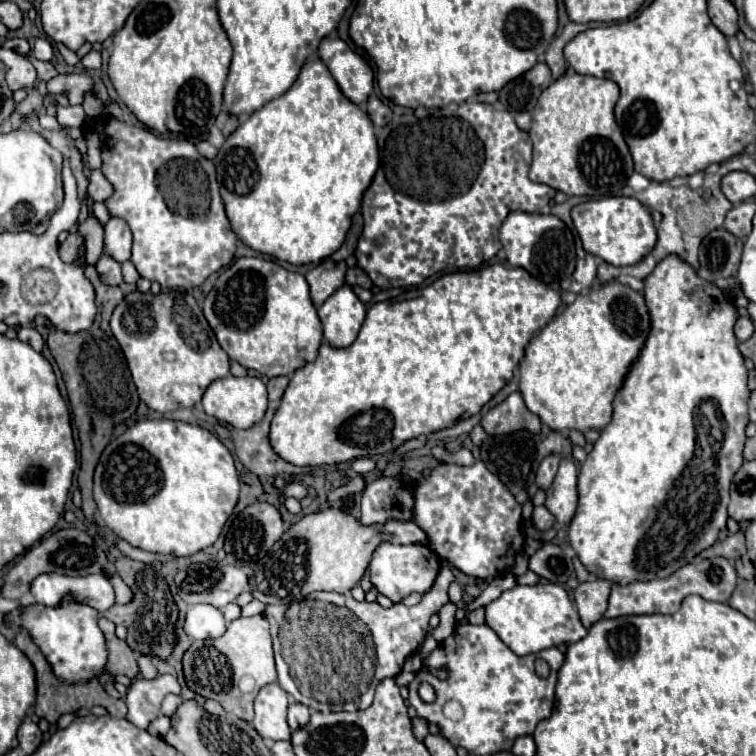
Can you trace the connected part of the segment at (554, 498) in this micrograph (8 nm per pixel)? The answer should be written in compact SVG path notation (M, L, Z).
M562 458L558 474L552 486L546 490L546 508L556 516L560 524L568 524L576 514L578 492L576 492L578 468L572 458Z

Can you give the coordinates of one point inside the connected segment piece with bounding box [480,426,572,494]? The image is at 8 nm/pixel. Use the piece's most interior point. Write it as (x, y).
(514, 458)

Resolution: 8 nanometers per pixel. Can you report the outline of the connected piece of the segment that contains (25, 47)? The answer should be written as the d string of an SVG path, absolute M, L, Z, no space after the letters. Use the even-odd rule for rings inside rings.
M14 38L14 40L8 40L8 44L4 44L6 48L10 48L10 50L14 50L14 52L18 52L18 54L22 54L22 56L26 56L26 54L30 54L30 44L28 44L28 40L24 40L24 38Z

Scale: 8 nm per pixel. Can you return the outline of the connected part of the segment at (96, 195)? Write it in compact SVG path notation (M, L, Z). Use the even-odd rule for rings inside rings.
M94 170L90 176L88 196L92 196L96 202L106 202L114 194L114 186L106 180L106 176L100 170Z

